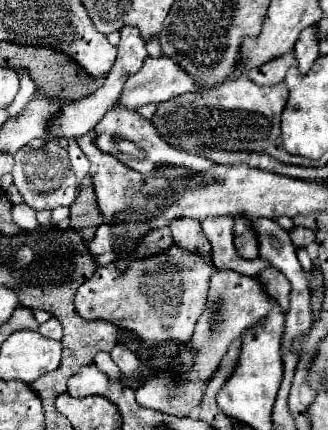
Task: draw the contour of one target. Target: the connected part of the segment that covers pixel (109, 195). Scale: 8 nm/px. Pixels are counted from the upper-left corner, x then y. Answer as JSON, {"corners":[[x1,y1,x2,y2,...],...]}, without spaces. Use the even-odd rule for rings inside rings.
{"corners":[[85,134,77,138,77,142,91,162,99,210,107,220,115,220,119,212,123,212,131,204,133,194,137,194,145,178,143,174,129,170,127,166,117,162,113,156,97,150,93,138,95,134]]}

